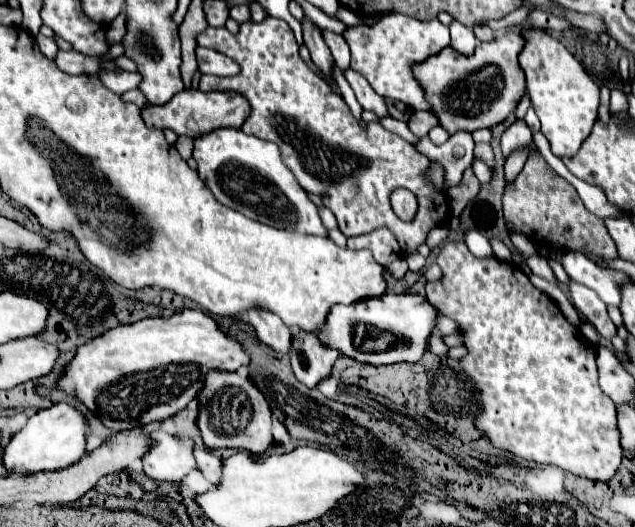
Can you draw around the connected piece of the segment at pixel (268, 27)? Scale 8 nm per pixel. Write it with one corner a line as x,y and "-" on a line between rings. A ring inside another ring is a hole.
265,18
263,22
243,22
239,26
237,34
231,34
227,28
207,28
203,34
197,36
199,46
213,48
235,62
239,62
241,72
235,76
209,76
203,74
199,80
199,90
208,92
211,90
235,90
241,92
249,104
251,104
251,116
243,124
245,134
253,134
261,140
269,140
277,144
283,152
283,160
287,160
289,168
295,172
295,178
299,184
309,192
319,198
323,198
325,206
335,214
339,228
345,236
359,236
359,234
369,234
381,226
389,228
403,254
413,254
417,248
425,242
427,234
431,228
445,226
447,224
447,196
441,192
437,186
429,184
427,180
427,170
429,170
429,160
427,156
419,154
407,140
401,136
387,132
379,122
369,122
361,126
355,116
351,114
349,106
341,96
331,92
327,84
323,84
323,78
319,78
299,56
299,46
293,36
293,30
285,20
277,18
-
397,186
409,188
413,194
419,198
419,210
413,222
403,222
397,218
397,214
391,210
389,204
389,194

